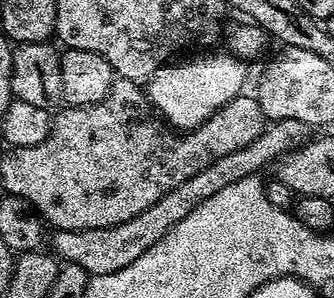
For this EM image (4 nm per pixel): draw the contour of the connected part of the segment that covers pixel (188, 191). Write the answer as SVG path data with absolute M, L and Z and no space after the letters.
M296 119L269 120L258 135L258 139L246 143L246 147L238 147L234 151L222 155L222 159L214 159L214 163L210 163L210 167L198 171L198 175L190 175L190 179L186 179L186 183L178 183L178 187L174 187L174 191L162 195L162 199L158 199L158 203L146 207L141 213L135 213L130 219L117 225L98 223L92 229L57 228L56 234L53 237L51 234L50 237L51 252L61 262L81 265L93 277L114 275L114 271L122 271L122 267L130 267L130 263L134 263L134 259L146 255L146 251L150 251L150 247L154 247L154 243L161 241L175 225L182 223L182 219L186 219L186 215L190 215L190 211L194 211L194 207L206 203L206 199L210 199L210 195L218 195L218 191L230 187L230 183L238 183L247 177L257 176L261 172L259 169L268 164L271 166L281 158L282 154L299 146L302 141L300 131L302 131L302 125Z

